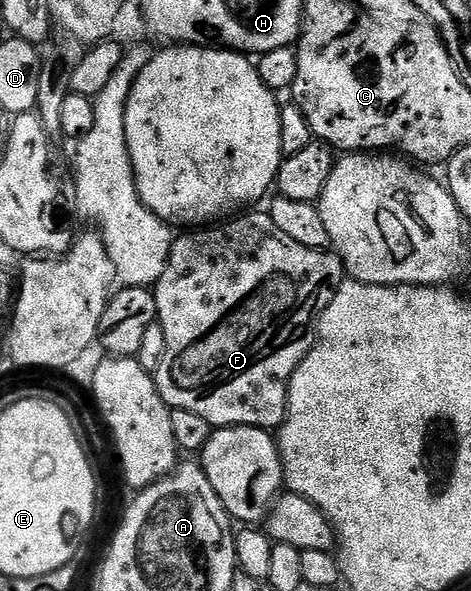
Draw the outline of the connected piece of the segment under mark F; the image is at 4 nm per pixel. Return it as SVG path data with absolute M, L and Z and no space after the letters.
M268 213L244 214L230 217L208 228L197 228L192 232L182 233L185 234L182 238L181 235L174 237L173 247L169 249L169 259L165 262L165 270L155 283L156 321L161 323L163 340L166 341L163 360L155 372L155 381L161 398L170 408L195 412L195 416L203 416L203 420L207 420L210 427L257 426L260 430L273 432L285 419L291 376L297 371L301 361L309 355L309 348L315 341L313 321L318 317L326 299L341 285L346 273L341 258L332 249L306 248L304 244L291 240L291 236L286 236L284 232L279 232L279 228L275 228L275 220L271 220Z

